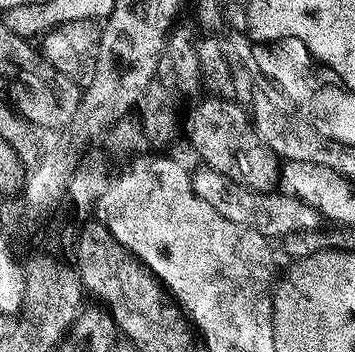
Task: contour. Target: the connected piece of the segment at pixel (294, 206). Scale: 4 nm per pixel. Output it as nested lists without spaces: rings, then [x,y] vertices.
[[[198,166],[198,169],[193,169],[190,182],[196,194],[208,202],[208,206],[212,206],[212,210],[217,210],[220,214],[224,214],[224,218],[228,218],[228,222],[240,225],[241,228],[249,228],[251,232],[259,232],[262,236],[273,238],[273,236],[283,236],[289,238],[294,233],[313,232],[323,227],[324,221],[322,215],[304,202],[300,202],[295,196],[288,196],[281,191],[275,190],[269,192],[253,192],[244,186],[240,186],[236,182],[232,182],[232,178],[228,178],[224,174],[220,174],[216,170],[205,166]]]

